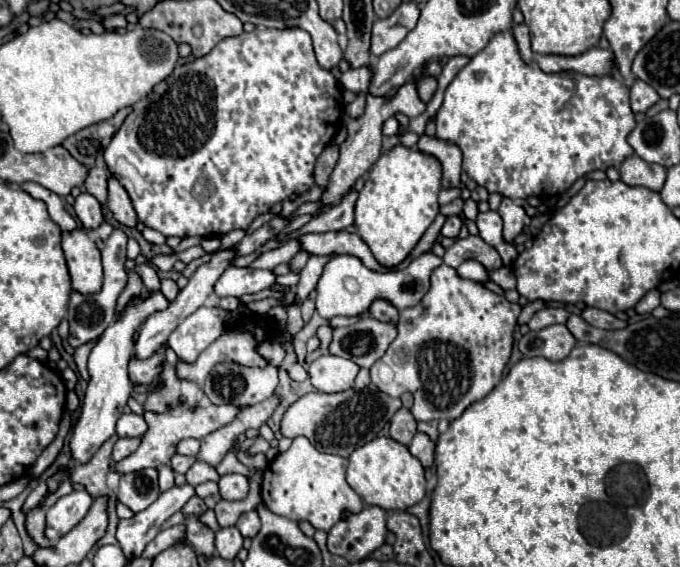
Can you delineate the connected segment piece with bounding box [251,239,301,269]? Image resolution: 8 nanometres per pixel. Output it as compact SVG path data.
M297 239L285 243L283 247L279 249L273 249L269 253L263 253L261 257L255 259L255 263L251 267L257 267L257 269L273 269L281 263L289 263L289 259L293 259L293 255L297 255L301 251L301 243Z

